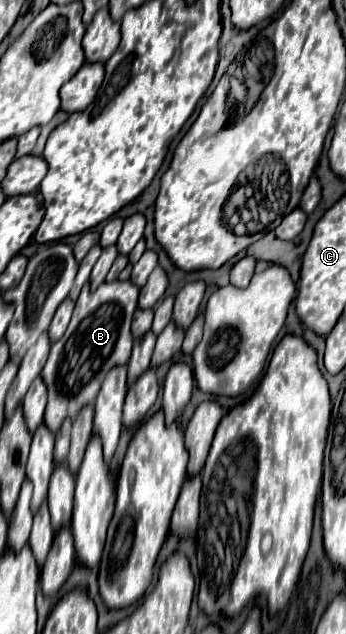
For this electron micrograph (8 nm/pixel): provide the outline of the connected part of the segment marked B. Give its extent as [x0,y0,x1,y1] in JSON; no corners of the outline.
[41,281,139,433]

